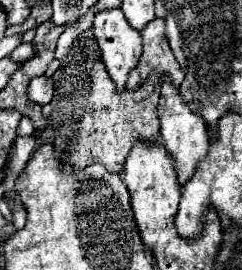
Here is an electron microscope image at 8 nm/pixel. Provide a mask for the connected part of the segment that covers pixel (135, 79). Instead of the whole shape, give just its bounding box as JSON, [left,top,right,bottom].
[127,18,183,90]

